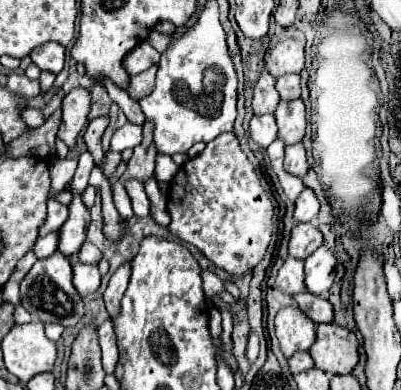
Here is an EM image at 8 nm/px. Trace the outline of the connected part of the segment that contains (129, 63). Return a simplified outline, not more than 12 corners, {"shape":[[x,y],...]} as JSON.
{"shape":[[146,41],[124,57],[122,65],[134,76],[156,65],[160,53]]}

